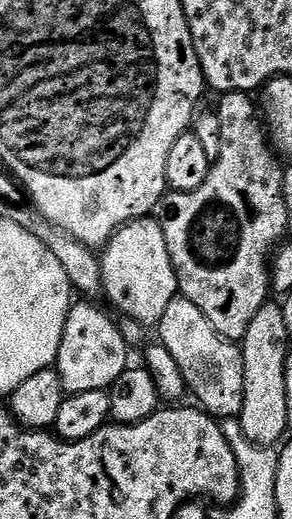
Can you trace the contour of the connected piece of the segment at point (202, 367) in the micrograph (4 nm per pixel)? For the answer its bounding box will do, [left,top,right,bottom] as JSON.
[155,293,243,421]

